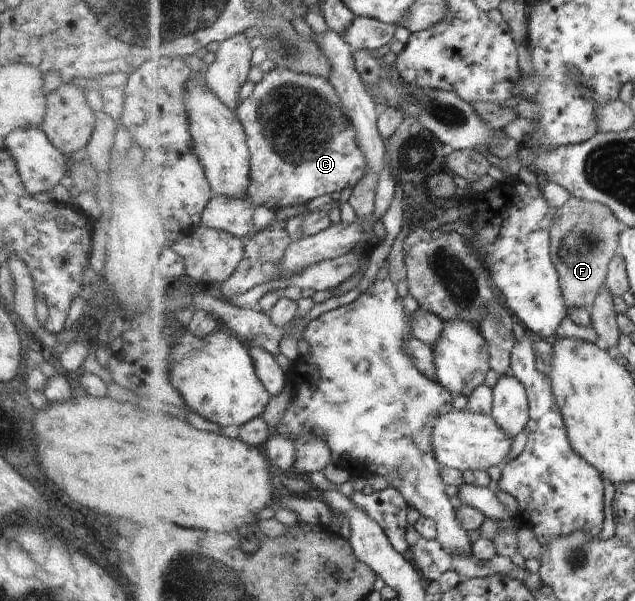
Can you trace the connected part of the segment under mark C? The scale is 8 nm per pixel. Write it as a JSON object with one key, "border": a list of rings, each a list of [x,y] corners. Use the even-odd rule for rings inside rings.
{"border":[[[282,67],[275,68],[274,72],[266,74],[256,85],[252,94],[243,99],[237,113],[247,127],[248,144],[252,153],[251,185],[242,200],[215,195],[203,214],[203,224],[206,227],[222,229],[247,240],[254,233],[254,212],[260,206],[277,212],[296,204],[310,204],[324,194],[336,198],[345,188],[355,189],[368,174],[368,158],[360,148],[358,128],[351,121],[350,112],[331,78]]]}

